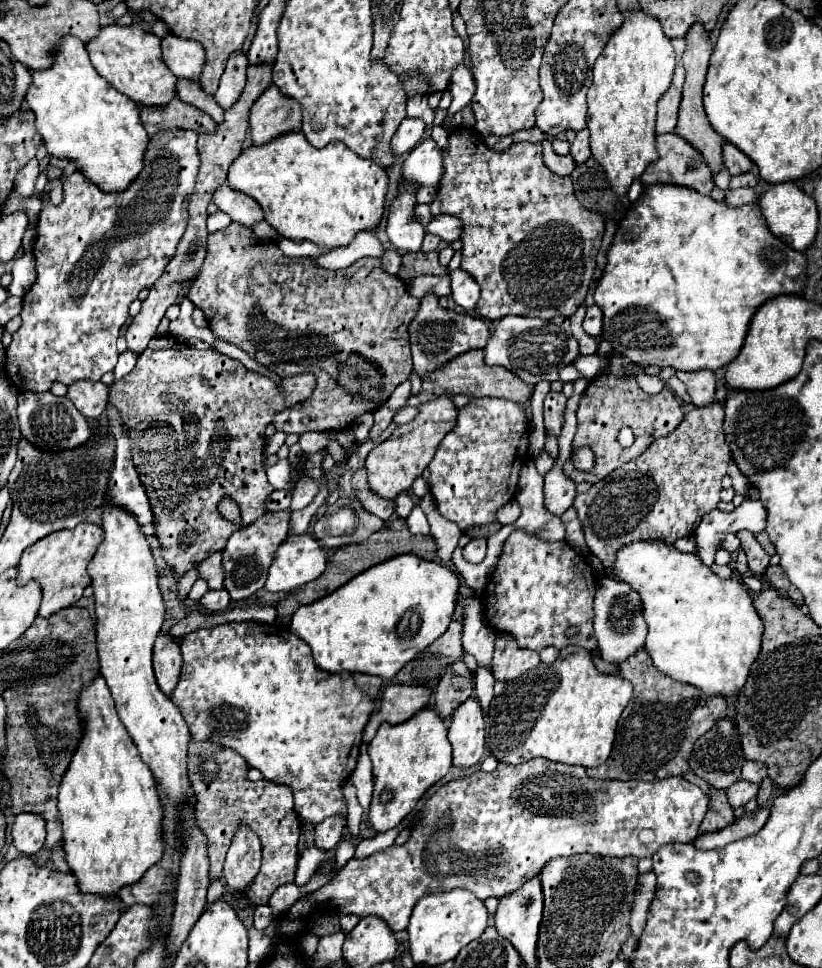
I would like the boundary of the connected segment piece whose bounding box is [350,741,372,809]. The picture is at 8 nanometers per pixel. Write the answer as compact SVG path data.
M362 741L358 765L356 765L350 781L356 787L358 803L362 805L362 809L368 809L370 799L372 799L372 763L370 763L370 757L368 757L368 751L366 751L366 741Z

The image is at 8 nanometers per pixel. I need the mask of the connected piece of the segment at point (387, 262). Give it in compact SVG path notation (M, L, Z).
M386 251L384 257L380 259L382 261L382 267L385 271L392 275L396 275L400 271L400 265L402 265L402 257L398 251Z

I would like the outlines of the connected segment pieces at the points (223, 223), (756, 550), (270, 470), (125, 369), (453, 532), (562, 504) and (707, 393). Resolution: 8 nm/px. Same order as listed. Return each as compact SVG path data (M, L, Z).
M216 211L214 215L208 217L208 231L210 231L210 233L212 233L212 231L220 231L220 229L228 227L230 223L232 223L232 219L230 219L224 211Z
M736 535L740 539L740 545L748 557L748 567L750 567L750 573L754 575L762 575L764 569L768 567L768 553L760 547L760 543L756 541L754 535Z
M280 459L278 463L274 465L268 465L266 467L266 473L268 473L268 481L274 489L284 489L284 491L292 491L292 485L290 485L290 463L288 459Z
M130 349L128 351L124 351L124 353L120 353L120 359L118 359L118 365L116 365L116 369L114 369L114 373L116 373L116 379L122 379L124 375L128 375L132 369L134 369L134 365L136 365L136 353L132 353Z
M424 495L422 503L420 503L424 515L428 517L428 523L430 523L430 529L432 529L432 537L436 539L436 553L438 553L438 559L442 563L450 563L452 559L452 553L458 545L458 539L462 535L460 527L448 519L444 519L438 509L436 509L436 503L432 501L432 495Z
M554 463L554 467L544 477L544 507L560 517L568 507L572 507L574 497L576 485L564 477L562 465Z
M700 371L700 373L676 373L676 377L686 385L692 403L696 407L708 407L712 405L714 399L714 391L716 391L716 379L712 371Z

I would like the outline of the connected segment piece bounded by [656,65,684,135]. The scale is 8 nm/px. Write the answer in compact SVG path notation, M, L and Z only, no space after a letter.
M678 65L674 81L672 81L672 89L668 89L668 93L664 95L664 99L660 99L658 105L658 119L656 119L656 133L672 133L676 129L676 121L678 121L678 107L682 101L682 85L684 85L684 67Z

